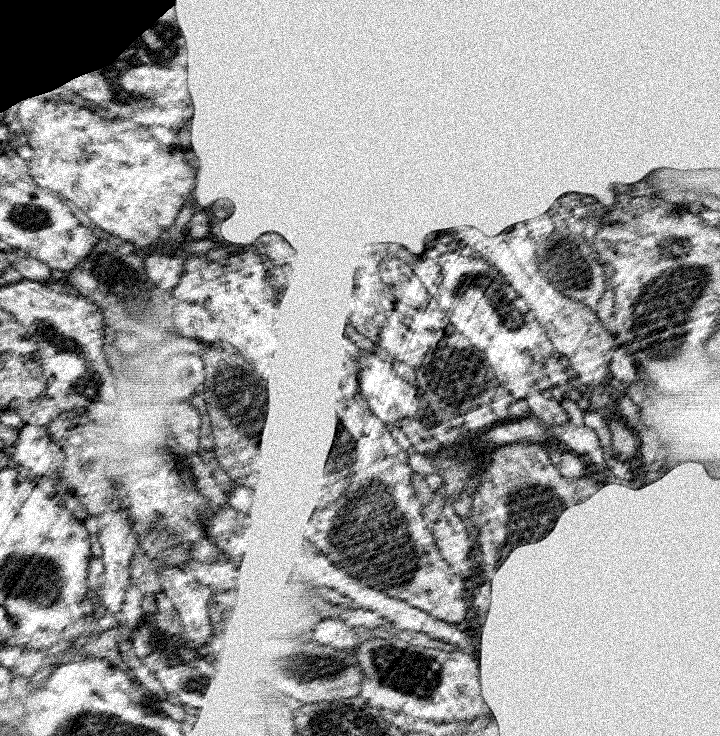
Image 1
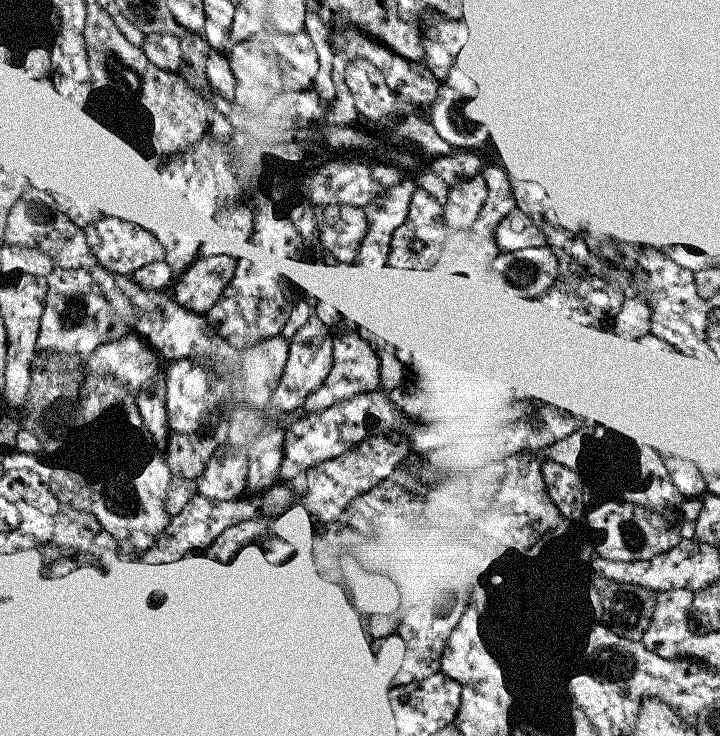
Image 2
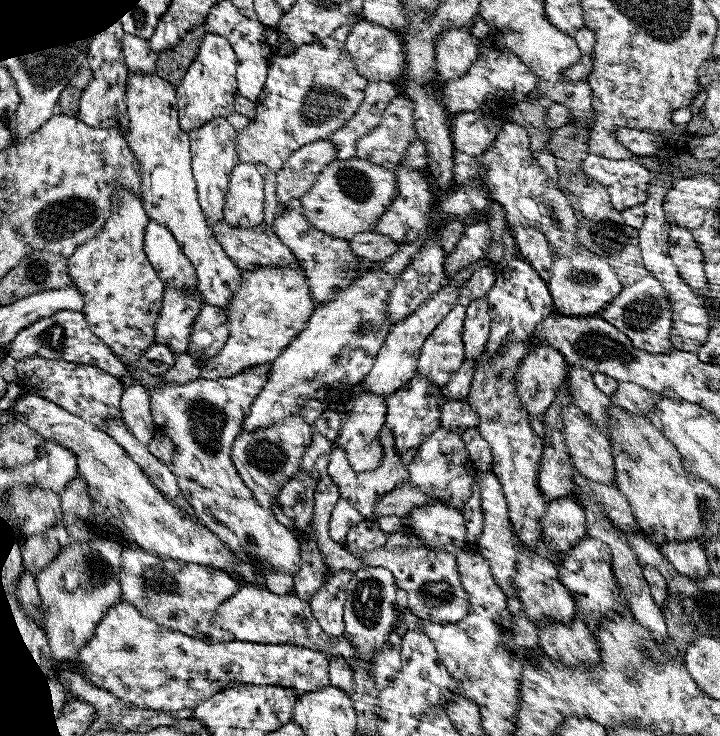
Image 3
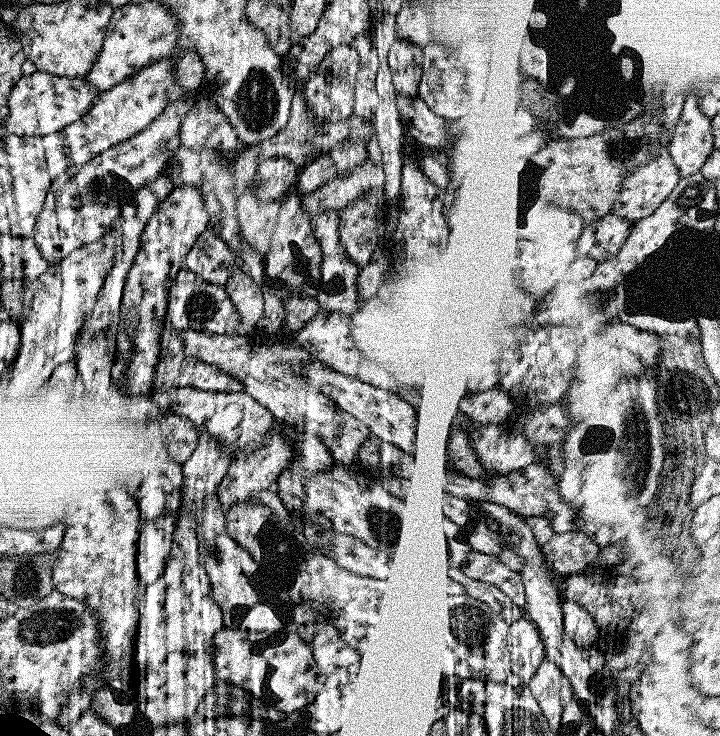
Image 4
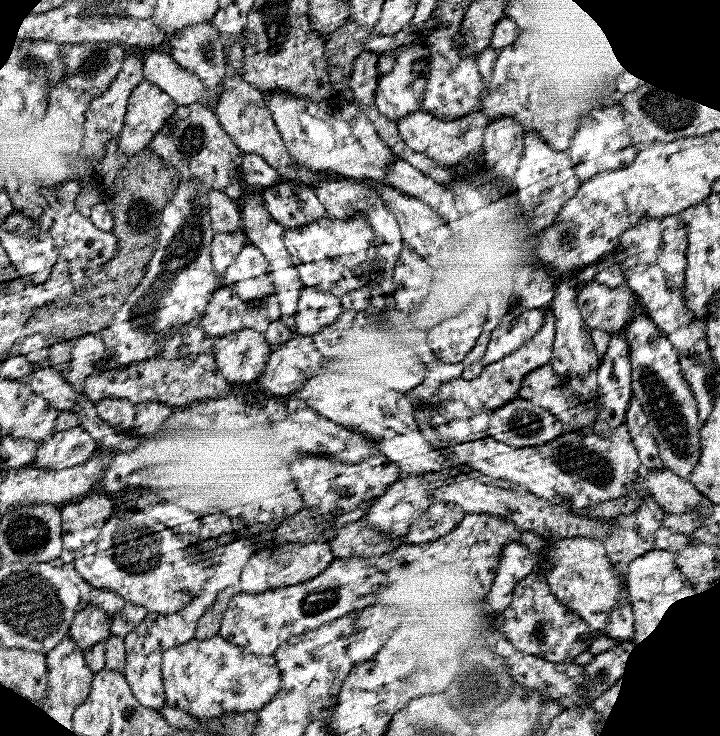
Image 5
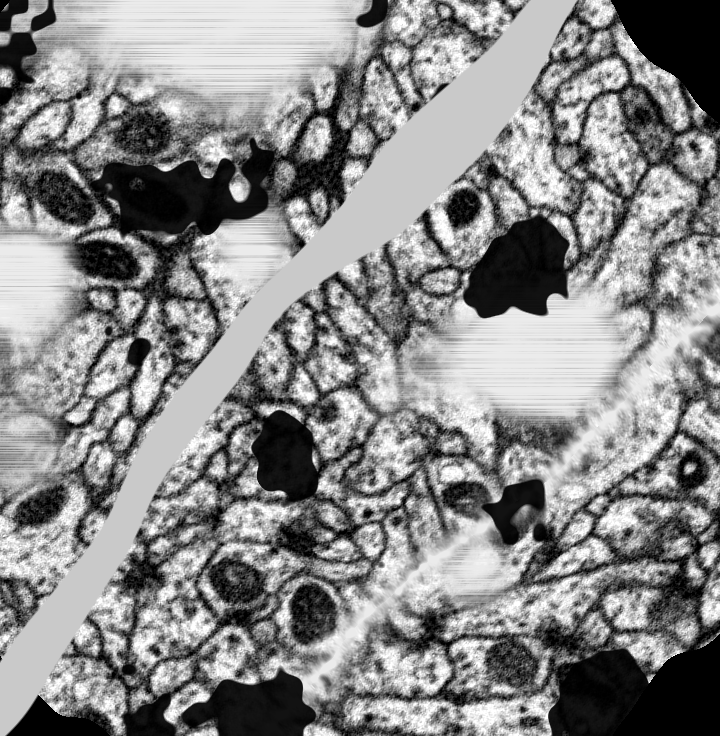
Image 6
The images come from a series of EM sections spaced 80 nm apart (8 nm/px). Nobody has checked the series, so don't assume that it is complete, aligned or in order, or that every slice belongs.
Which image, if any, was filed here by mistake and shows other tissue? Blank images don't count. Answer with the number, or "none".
1

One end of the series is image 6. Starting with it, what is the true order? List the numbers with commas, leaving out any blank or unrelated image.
6, 3, 4, 2, 5

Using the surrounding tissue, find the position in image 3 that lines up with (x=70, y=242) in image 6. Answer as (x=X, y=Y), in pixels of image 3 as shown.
(x=638, y=344)

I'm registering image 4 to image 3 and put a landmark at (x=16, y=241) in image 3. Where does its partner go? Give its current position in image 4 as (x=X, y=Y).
(x=10, y=621)

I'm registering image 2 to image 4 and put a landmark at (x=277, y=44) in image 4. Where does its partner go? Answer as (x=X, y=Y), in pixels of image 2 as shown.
(x=442, y=74)

